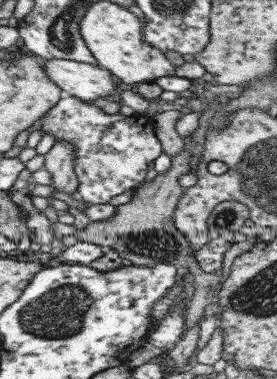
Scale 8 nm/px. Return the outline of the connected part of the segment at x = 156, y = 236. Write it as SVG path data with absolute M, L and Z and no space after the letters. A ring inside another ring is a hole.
M183 147L178 153L170 156L170 167L162 174L156 176L149 182L144 182L138 185L132 191L131 199L122 205L115 207L115 212L110 216L110 219L104 221L89 222L82 231L75 233L78 242L92 243L98 245L102 249L113 250L118 257L126 259L131 266L155 267L159 264L176 265L176 267L185 267L192 275L194 283L194 292L187 306L187 311L184 315L185 326L183 333L196 322L200 321L203 313L208 307L208 290L211 290L217 285L222 284L232 266L232 261L238 255L249 251L258 241L257 238L251 237L246 241L232 243L230 248L224 252L220 276L209 274L200 270L195 258L192 255L190 244L186 243L186 239L182 237L182 233L176 231L174 227L173 211L181 198L183 187L178 184L178 177L189 173L190 171L190 149Z

